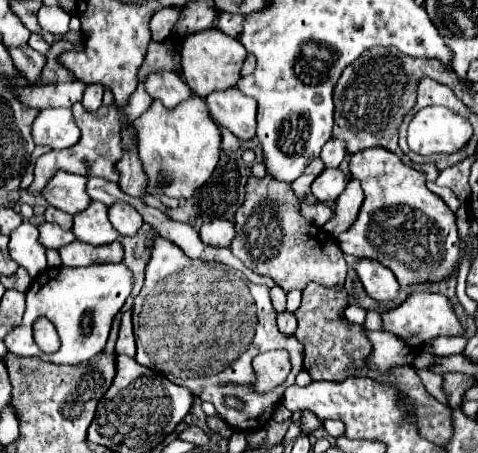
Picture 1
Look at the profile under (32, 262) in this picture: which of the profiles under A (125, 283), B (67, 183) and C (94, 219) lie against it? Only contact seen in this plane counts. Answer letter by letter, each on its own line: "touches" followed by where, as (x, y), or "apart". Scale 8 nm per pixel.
A: touches (40, 273)
B: apart
C: apart

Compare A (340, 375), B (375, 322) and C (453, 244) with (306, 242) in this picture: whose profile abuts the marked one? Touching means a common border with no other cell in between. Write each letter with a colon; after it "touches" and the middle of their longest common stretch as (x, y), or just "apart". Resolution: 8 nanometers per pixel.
A: touches (323, 285)
B: apart
C: touches (339, 246)

